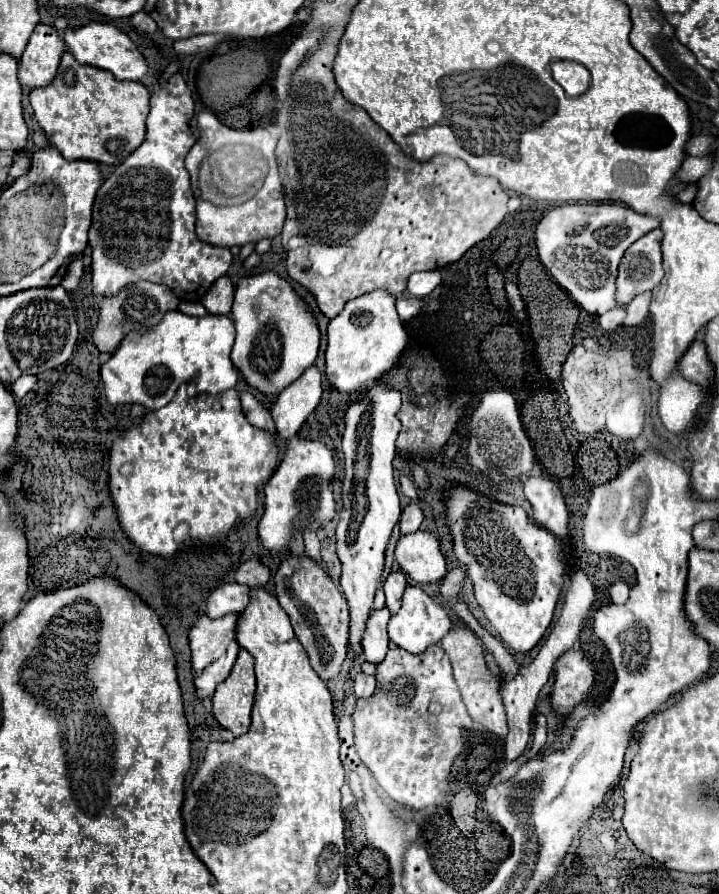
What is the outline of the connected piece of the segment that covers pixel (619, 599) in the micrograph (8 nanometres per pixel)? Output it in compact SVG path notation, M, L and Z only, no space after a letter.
M617 581L609 590L610 599L616 604L623 604L629 598L629 585L624 581Z

